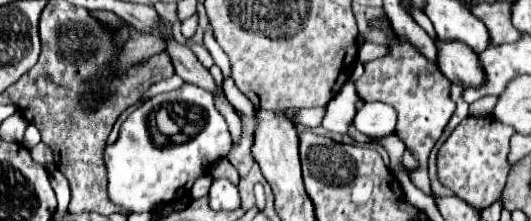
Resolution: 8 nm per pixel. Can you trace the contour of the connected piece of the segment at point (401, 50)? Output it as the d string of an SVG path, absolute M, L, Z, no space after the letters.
M394 32L388 48L390 52L386 56L364 64L364 74L354 82L354 86L358 96L370 96L372 100L380 100L394 106L398 114L396 136L404 142L420 164L415 173L410 173L410 179L417 188L431 195L428 157L456 110L456 104L450 100L452 82L446 76L442 76L438 66L432 60L428 60L416 46L412 46L404 38L398 38Z

